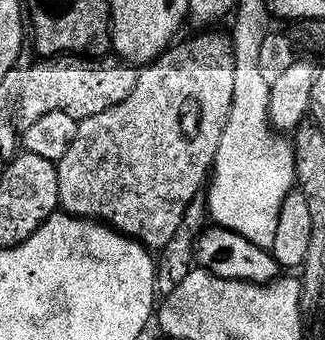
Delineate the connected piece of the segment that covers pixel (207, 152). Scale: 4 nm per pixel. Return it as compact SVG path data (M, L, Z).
M227 33L202 34L192 38L189 42L177 41L168 47L155 62L143 67L138 76L138 84L122 104L114 108L106 108L106 112L98 112L98 116L90 116L80 122L78 136L74 136L74 144L70 144L70 152L62 156L58 164L58 196L60 197L60 210L72 214L76 218L90 218L111 226L119 234L141 242L147 250L159 252L174 240L182 228L182 220L186 216L186 208L196 198L201 197L206 183L216 164L218 144L222 144L222 136L226 132L226 120L230 120L230 108L234 104L234 64L236 53L232 47L232 39Z

